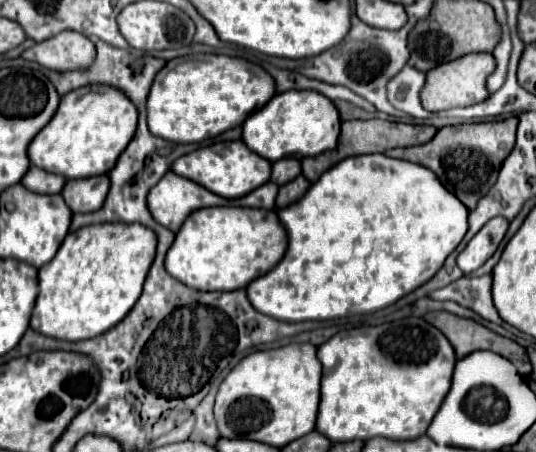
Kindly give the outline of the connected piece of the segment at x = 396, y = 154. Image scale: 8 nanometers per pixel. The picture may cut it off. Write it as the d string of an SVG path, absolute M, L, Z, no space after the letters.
M511 116L499 122L445 126L427 144L413 146L413 148L393 148L393 150L387 150L385 154L391 158L403 158L403 160L427 166L429 170L437 174L437 178L449 192L453 192L469 210L473 210L479 198L487 194L487 190L491 190L503 160L513 150L517 122L519 122L517 116Z

